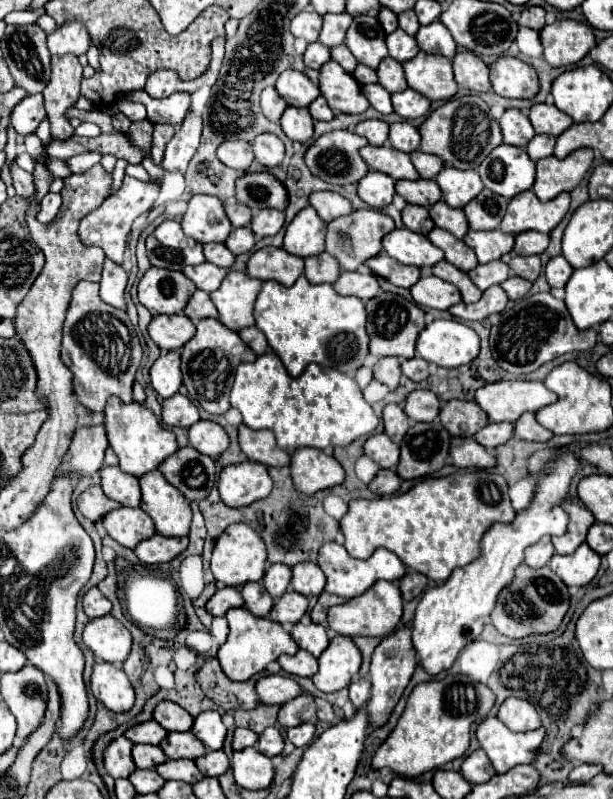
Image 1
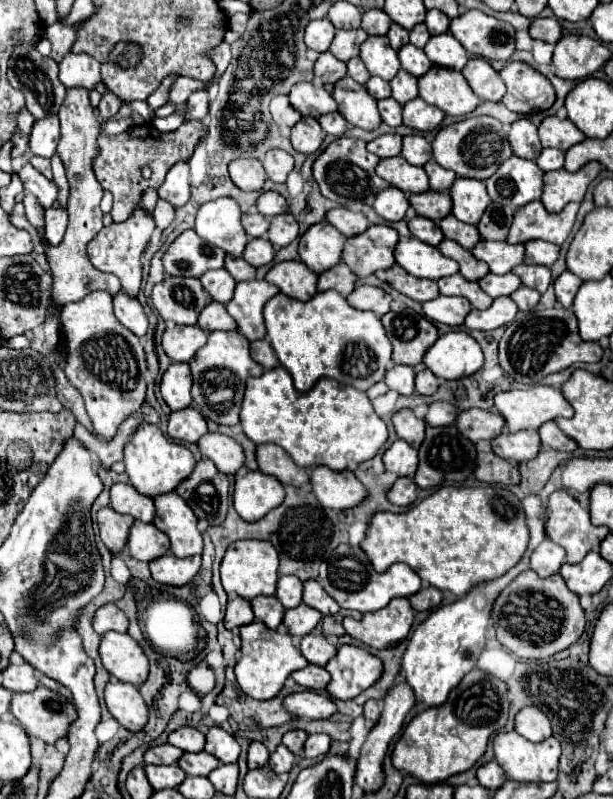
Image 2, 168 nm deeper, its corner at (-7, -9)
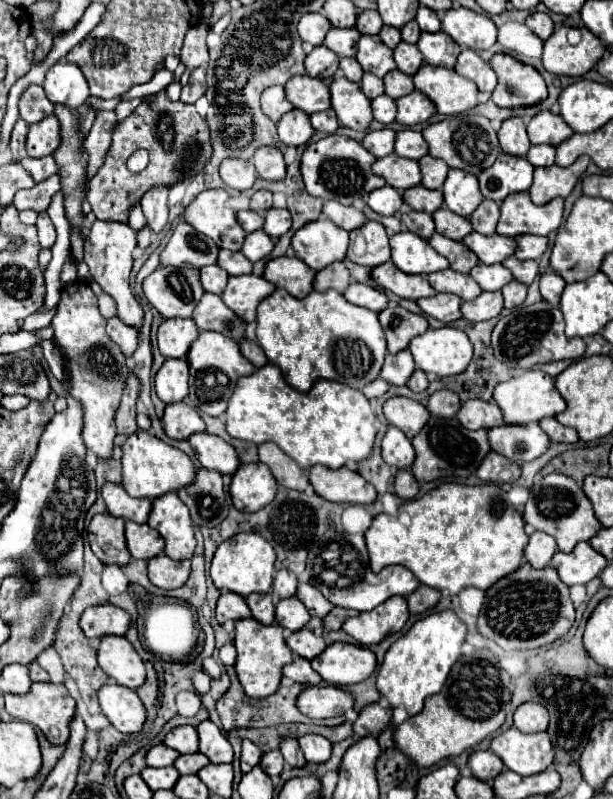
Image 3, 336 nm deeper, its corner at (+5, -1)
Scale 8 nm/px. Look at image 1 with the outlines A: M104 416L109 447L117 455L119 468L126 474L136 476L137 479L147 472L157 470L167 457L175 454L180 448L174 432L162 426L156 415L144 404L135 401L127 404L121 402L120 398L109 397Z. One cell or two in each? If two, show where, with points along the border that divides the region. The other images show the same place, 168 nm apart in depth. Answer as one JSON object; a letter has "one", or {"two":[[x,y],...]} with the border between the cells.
{"A":"one"}

